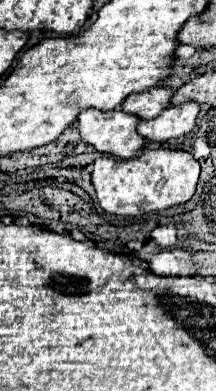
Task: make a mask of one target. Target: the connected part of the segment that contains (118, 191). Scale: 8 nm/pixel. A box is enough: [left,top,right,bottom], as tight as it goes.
[92,148,200,216]

